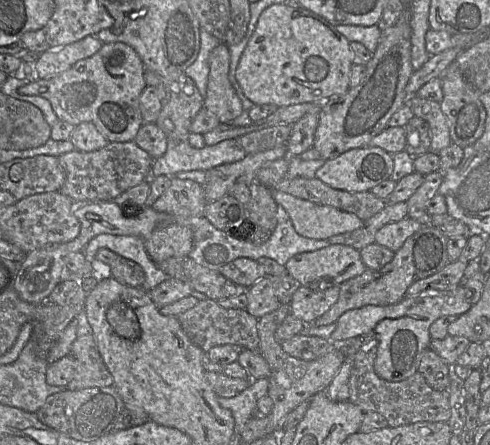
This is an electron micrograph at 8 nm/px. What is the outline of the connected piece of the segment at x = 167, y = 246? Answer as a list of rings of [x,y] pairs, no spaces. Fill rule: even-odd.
[[[173,224],[155,230],[144,243],[148,255],[158,265],[168,258],[188,256],[193,247],[193,230]]]

